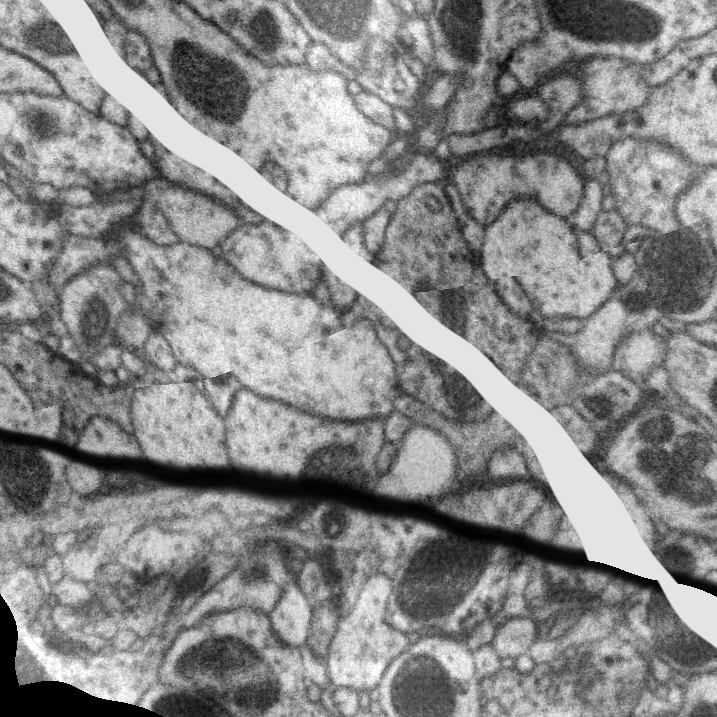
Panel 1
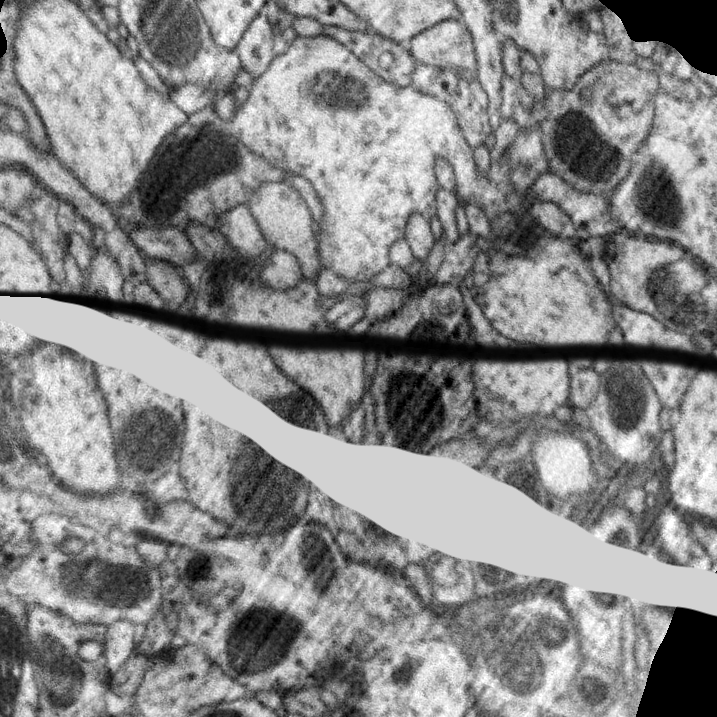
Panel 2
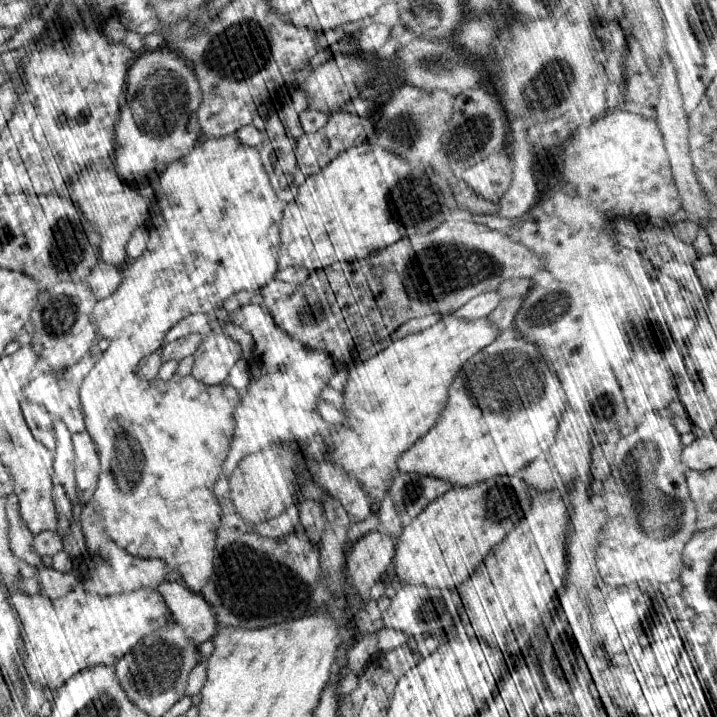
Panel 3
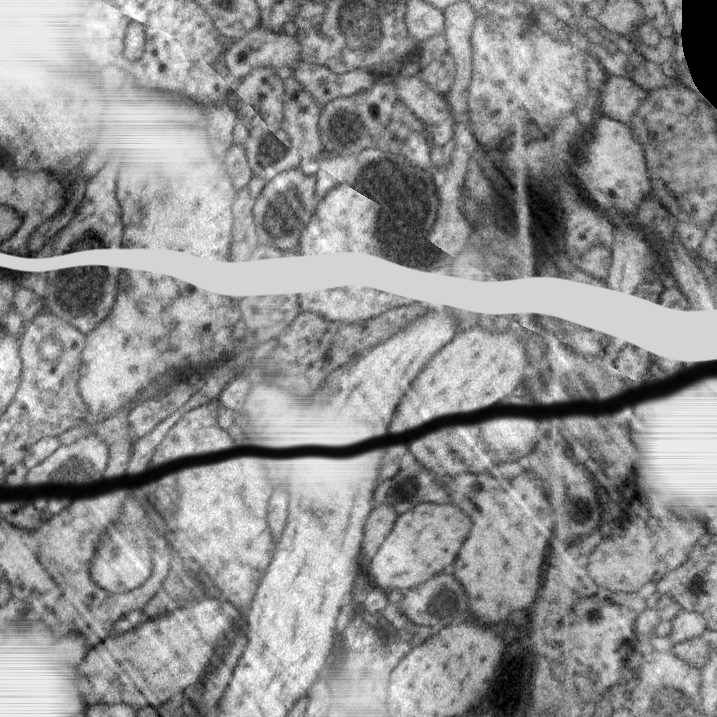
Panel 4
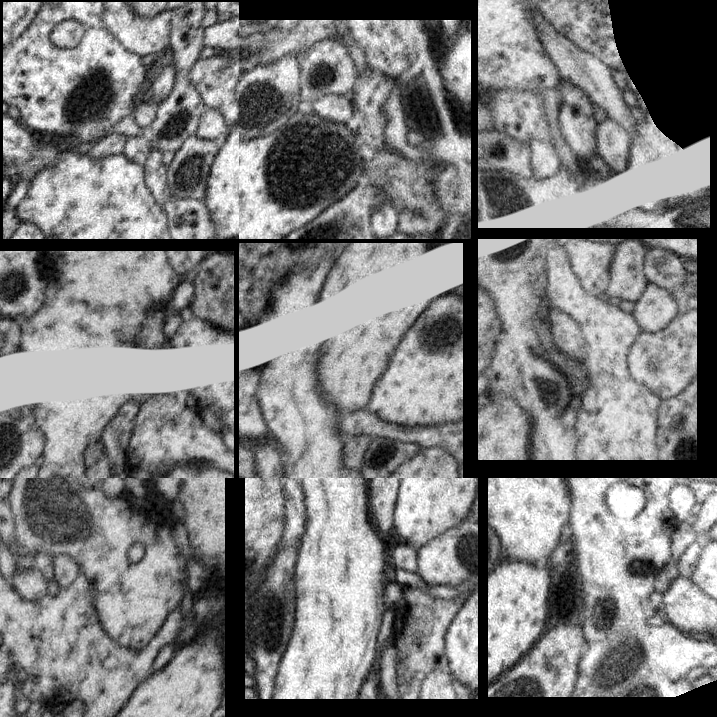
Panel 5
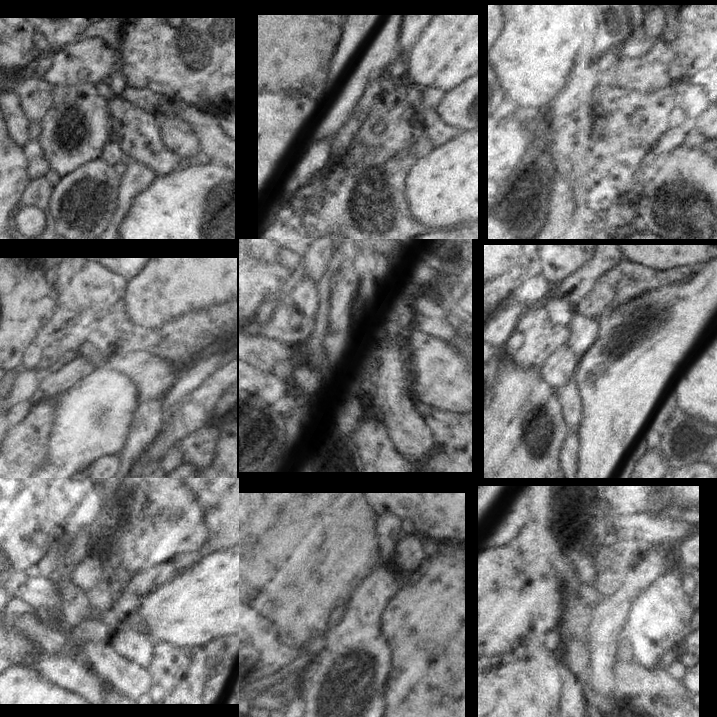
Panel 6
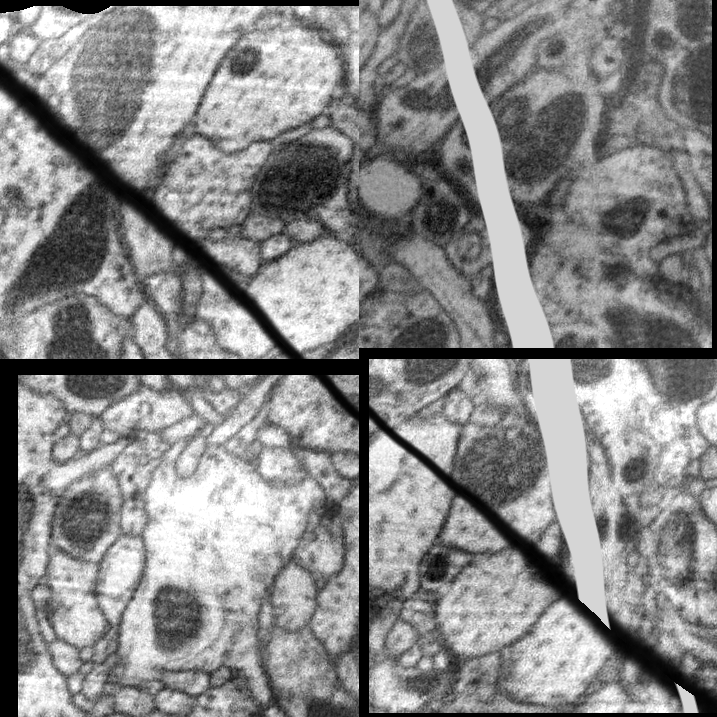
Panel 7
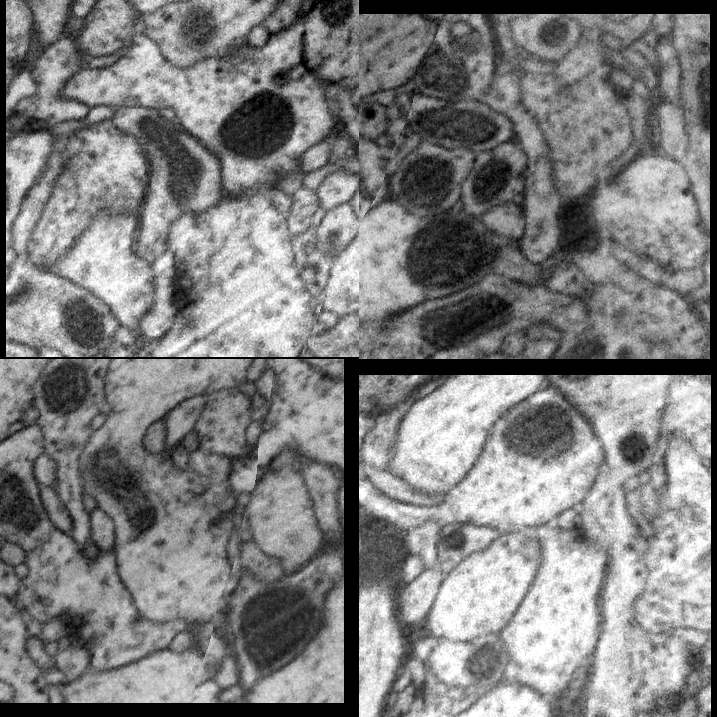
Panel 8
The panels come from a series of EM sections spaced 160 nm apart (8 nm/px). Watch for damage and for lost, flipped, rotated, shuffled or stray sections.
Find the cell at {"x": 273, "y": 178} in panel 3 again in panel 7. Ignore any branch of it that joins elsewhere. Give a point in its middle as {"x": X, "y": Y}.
{"x": 244, "y": 255}

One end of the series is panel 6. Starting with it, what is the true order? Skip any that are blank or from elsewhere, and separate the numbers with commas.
6, 4, 5, 8, 3, 2, 7, 1

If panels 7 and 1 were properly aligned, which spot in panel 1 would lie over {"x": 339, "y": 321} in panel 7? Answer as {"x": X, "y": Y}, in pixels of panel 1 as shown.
{"x": 533, "y": 295}

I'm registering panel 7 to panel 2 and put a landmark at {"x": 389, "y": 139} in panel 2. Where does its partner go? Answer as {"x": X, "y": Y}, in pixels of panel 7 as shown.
{"x": 181, "y": 528}

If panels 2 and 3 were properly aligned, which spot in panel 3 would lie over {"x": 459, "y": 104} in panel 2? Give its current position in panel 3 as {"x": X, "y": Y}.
{"x": 91, "y": 377}

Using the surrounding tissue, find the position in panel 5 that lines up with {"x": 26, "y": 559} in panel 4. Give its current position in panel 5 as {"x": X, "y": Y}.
{"x": 49, "y": 637}

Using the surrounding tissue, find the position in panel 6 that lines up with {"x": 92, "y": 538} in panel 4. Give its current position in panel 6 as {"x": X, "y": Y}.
{"x": 131, "y": 482}

